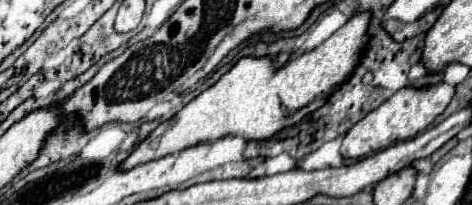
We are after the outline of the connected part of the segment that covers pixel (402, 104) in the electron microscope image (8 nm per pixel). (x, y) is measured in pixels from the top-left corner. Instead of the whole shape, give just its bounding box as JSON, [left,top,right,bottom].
[341,81,455,159]

